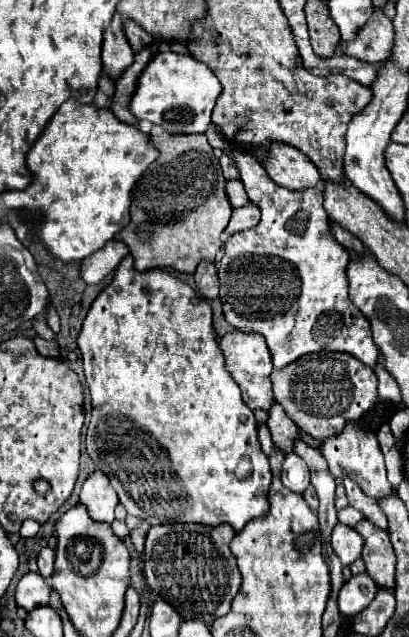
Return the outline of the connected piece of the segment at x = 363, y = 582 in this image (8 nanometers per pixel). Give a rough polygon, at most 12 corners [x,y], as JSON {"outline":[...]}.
{"outline":[[367,573],[351,577],[337,595],[339,613],[355,617],[373,601]]}

